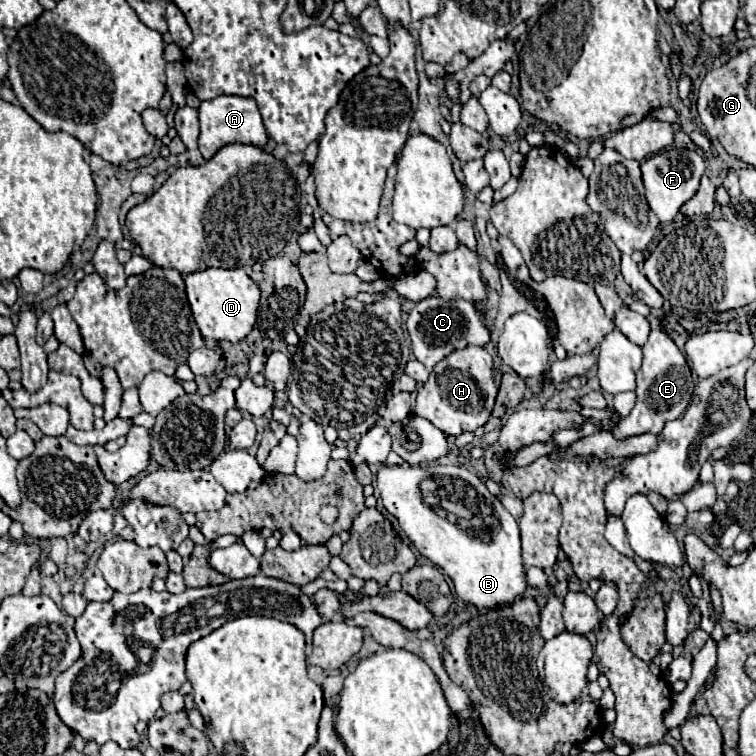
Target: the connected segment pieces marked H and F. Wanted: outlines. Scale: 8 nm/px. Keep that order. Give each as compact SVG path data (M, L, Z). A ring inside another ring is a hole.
M468 345L466 349L452 351L434 367L430 379L418 389L414 413L428 419L446 435L456 437L464 431L476 431L478 427L486 425L494 407L496 393L498 387L494 387L492 377L492 357L484 347Z
M668 149L662 153L652 155L642 163L642 179L644 179L644 195L650 205L650 209L656 213L656 217L662 223L672 223L672 219L678 215L680 207L694 197L700 177L704 173L706 165L702 155L690 149Z

